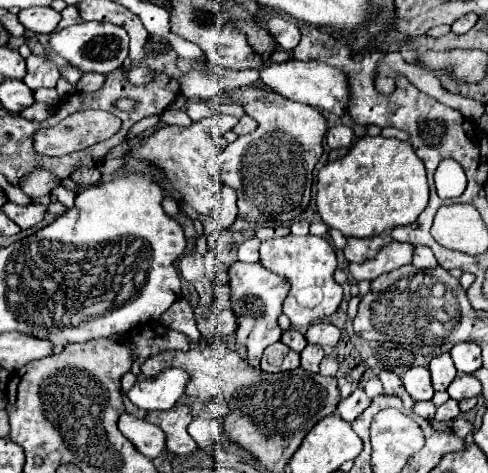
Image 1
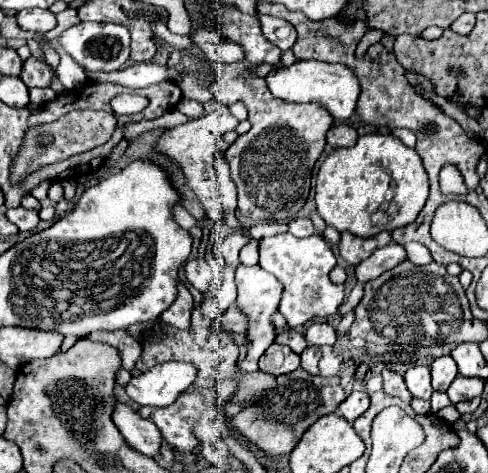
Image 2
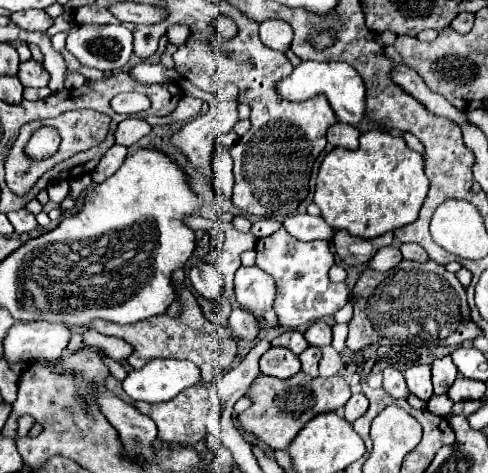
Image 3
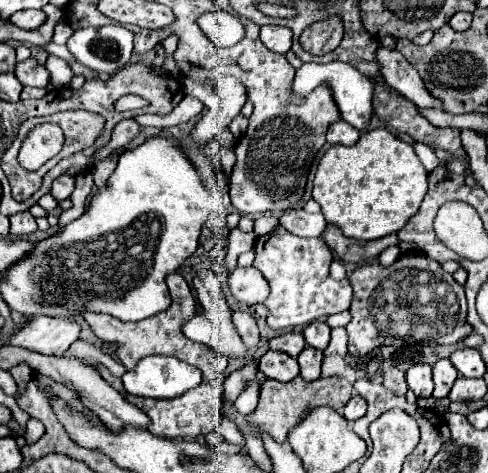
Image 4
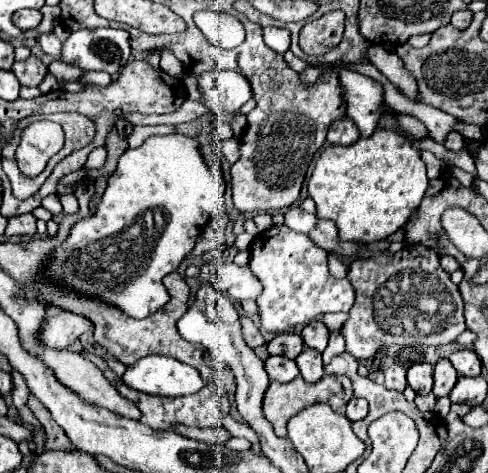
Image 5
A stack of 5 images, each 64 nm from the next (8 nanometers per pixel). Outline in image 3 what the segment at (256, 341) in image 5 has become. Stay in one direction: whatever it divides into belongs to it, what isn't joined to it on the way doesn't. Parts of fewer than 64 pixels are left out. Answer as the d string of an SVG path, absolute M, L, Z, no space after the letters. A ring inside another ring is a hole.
M234 308L228 316L228 328L234 336L240 336L244 340L254 340L258 336L258 328L256 328L256 320L250 316L250 312L242 312L242 308ZM242 316L244 316L244 324L242 324ZM250 322L252 322L252 330L250 330Z

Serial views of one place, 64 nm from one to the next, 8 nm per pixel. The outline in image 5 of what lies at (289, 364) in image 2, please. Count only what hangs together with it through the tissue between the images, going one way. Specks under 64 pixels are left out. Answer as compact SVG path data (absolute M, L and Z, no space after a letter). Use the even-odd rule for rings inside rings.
M268 356L264 362L264 368L270 380L276 380L276 382L290 382L300 374L296 362L286 356Z

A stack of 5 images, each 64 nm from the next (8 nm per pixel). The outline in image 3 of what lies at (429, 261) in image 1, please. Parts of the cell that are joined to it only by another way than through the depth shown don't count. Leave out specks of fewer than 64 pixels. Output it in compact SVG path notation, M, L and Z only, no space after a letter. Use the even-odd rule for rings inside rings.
M404 243L400 246L403 258L408 260L416 260L420 263L429 260L429 256L426 251L416 243Z

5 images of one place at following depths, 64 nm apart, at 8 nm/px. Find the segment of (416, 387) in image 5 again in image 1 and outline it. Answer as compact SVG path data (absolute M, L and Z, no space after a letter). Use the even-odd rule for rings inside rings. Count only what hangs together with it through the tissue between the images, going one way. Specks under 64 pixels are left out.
M410 368L404 376L402 376L404 388L406 392L416 400L430 400L434 390L432 390L432 382L430 382L430 372L428 368Z

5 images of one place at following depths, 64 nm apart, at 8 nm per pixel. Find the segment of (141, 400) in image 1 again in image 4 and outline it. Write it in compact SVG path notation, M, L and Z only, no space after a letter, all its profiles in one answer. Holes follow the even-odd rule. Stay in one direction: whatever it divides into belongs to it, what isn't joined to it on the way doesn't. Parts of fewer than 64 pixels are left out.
M148 356L140 364L122 376L128 394L142 398L176 398L188 388L202 382L202 372L196 366L184 364L178 358Z

